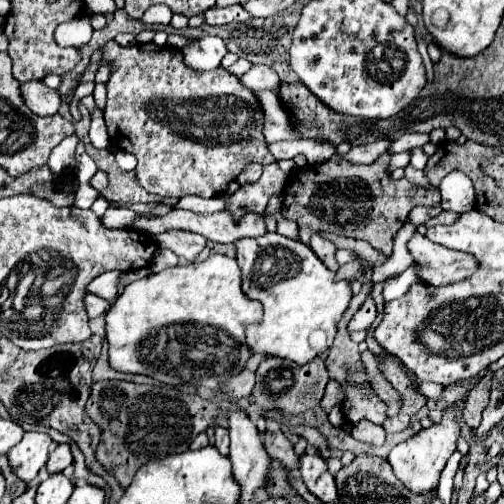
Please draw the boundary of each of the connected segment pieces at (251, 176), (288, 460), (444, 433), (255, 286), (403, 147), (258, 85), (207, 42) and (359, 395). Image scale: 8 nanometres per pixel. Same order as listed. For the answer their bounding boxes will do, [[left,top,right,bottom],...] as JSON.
[[236,163,262,185],[265,431,299,471],[389,407,461,493],[235,233,353,365],[389,132,430,154],[241,65,283,91],[181,37,227,71],[341,383,387,425]]

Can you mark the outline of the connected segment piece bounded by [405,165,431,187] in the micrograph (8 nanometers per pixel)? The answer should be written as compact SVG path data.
M409 165L405 167L405 177L417 187L431 187L431 183L427 183L427 175L423 171L417 171L417 169L409 167Z

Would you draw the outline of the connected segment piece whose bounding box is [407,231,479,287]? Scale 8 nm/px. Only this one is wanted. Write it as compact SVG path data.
M417 231L409 239L407 247L413 259L425 265L421 277L425 283L433 287L443 287L443 285L463 281L471 277L479 267L479 263L475 263L475 257L471 257L469 253L431 243L425 235Z

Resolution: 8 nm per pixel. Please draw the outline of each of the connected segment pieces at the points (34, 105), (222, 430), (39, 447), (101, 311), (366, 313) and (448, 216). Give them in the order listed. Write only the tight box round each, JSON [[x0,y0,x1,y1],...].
[[21,81,61,115],[215,427,229,453],[7,431,53,483],[85,293,109,319],[347,293,376,334],[425,211,460,228]]

